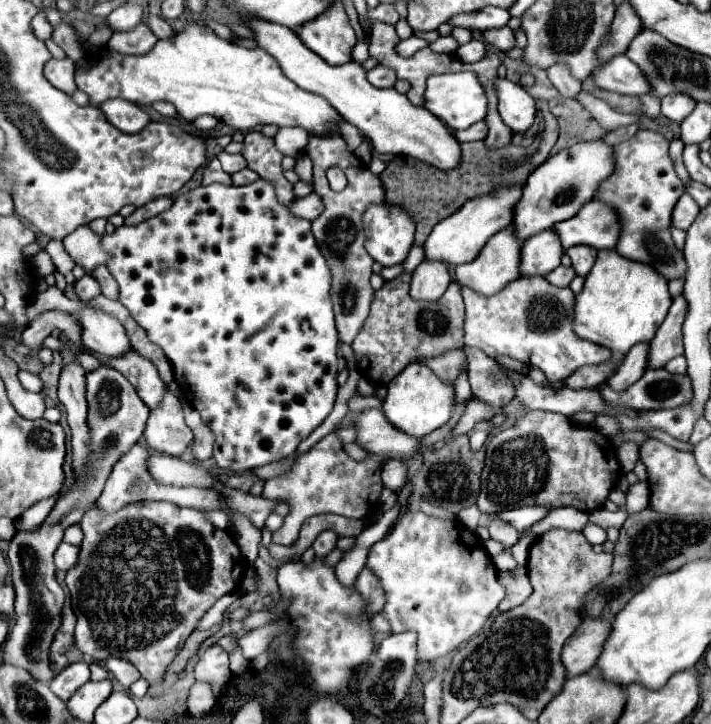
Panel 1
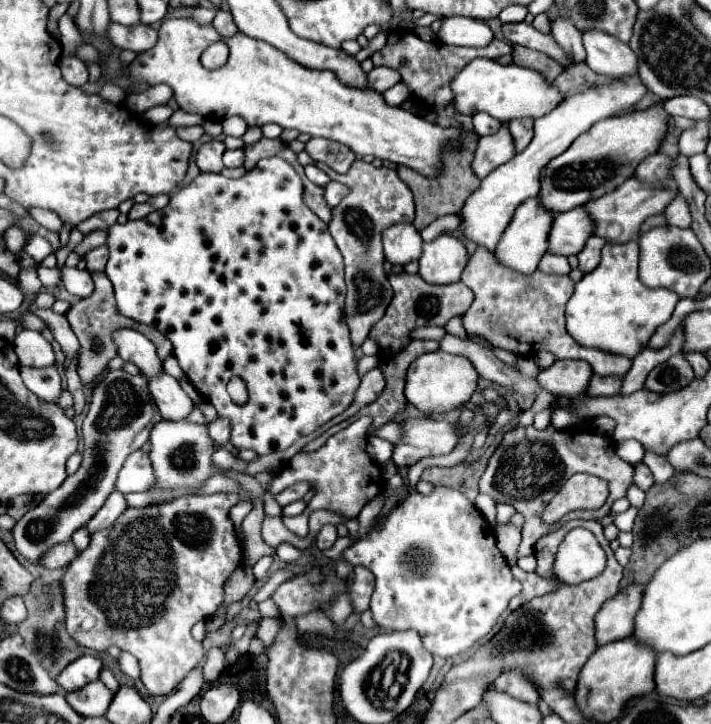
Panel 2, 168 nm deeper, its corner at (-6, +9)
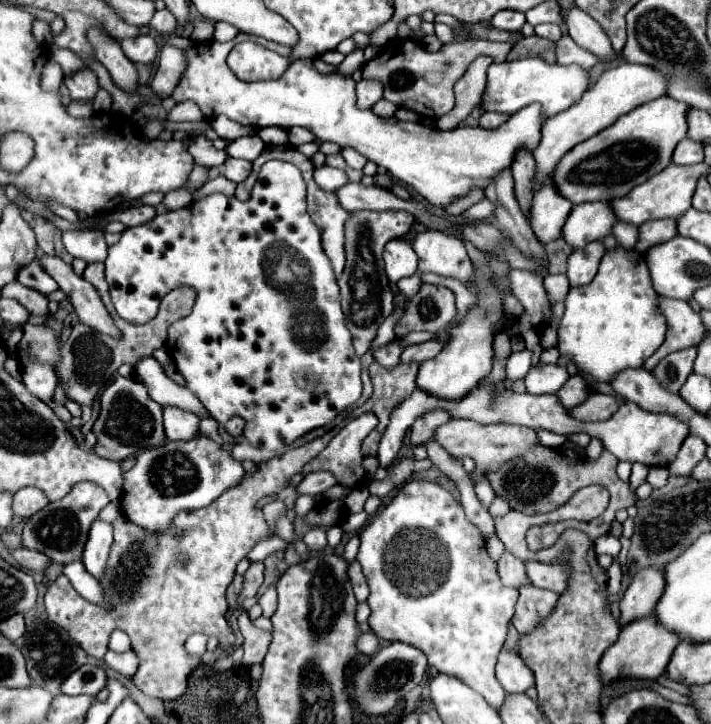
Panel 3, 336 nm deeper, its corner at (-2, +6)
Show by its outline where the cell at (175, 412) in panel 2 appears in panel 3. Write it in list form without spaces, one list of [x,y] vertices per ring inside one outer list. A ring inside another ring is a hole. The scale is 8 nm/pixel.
[[[163,407],[165,435],[169,441],[187,441],[199,433],[199,419],[179,407]]]

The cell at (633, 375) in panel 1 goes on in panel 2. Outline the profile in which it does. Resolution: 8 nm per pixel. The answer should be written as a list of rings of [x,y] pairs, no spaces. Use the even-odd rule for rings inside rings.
[[[593,376],[587,388],[589,396],[615,396],[619,394],[623,384],[623,376]]]

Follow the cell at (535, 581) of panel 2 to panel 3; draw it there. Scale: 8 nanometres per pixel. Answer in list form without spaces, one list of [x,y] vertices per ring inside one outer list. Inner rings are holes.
[[[533,585],[521,587],[519,601],[515,605],[515,615],[511,619],[511,623],[515,625],[519,635],[531,633],[537,627],[537,623],[547,619],[551,615],[551,611],[555,609],[557,599],[559,599],[559,593],[539,589]]]

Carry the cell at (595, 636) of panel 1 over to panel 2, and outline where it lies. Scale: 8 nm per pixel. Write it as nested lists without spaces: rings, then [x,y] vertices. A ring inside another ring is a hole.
[[[633,584],[607,600],[595,614],[595,642],[597,646],[623,640],[633,632],[633,618],[641,604],[643,586]]]

